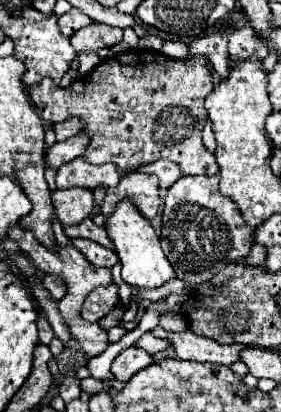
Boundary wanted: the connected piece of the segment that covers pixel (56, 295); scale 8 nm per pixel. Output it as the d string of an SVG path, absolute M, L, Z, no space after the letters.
M46 275L46 279L42 279L42 285L44 285L44 289L50 293L50 297L52 297L54 301L62 299L64 293L66 293L64 281L62 281L60 277L56 277L56 275Z

